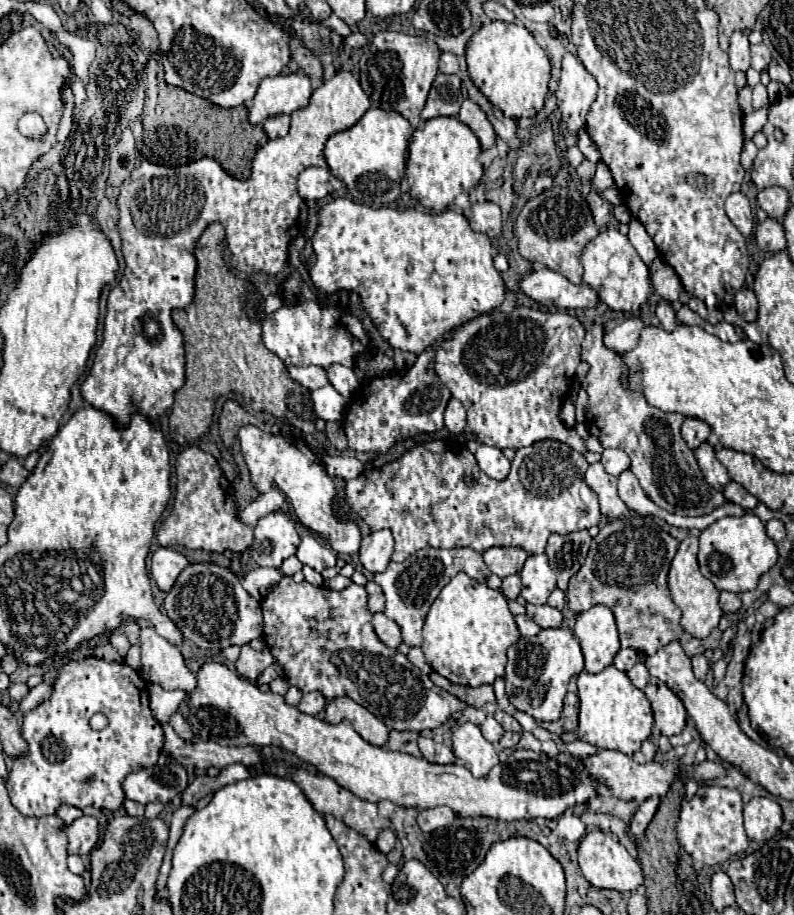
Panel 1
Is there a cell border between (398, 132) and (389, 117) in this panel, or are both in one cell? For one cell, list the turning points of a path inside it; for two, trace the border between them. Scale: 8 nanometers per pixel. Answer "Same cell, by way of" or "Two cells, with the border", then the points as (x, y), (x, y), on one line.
Same cell, by way of (394, 125)

